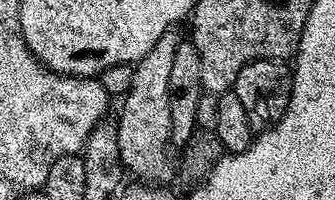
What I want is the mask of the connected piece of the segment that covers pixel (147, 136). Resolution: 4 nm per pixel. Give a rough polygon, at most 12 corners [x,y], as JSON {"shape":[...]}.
{"shape":[[168,30],[133,66],[115,118],[119,156],[145,184],[175,174],[169,155]]}

